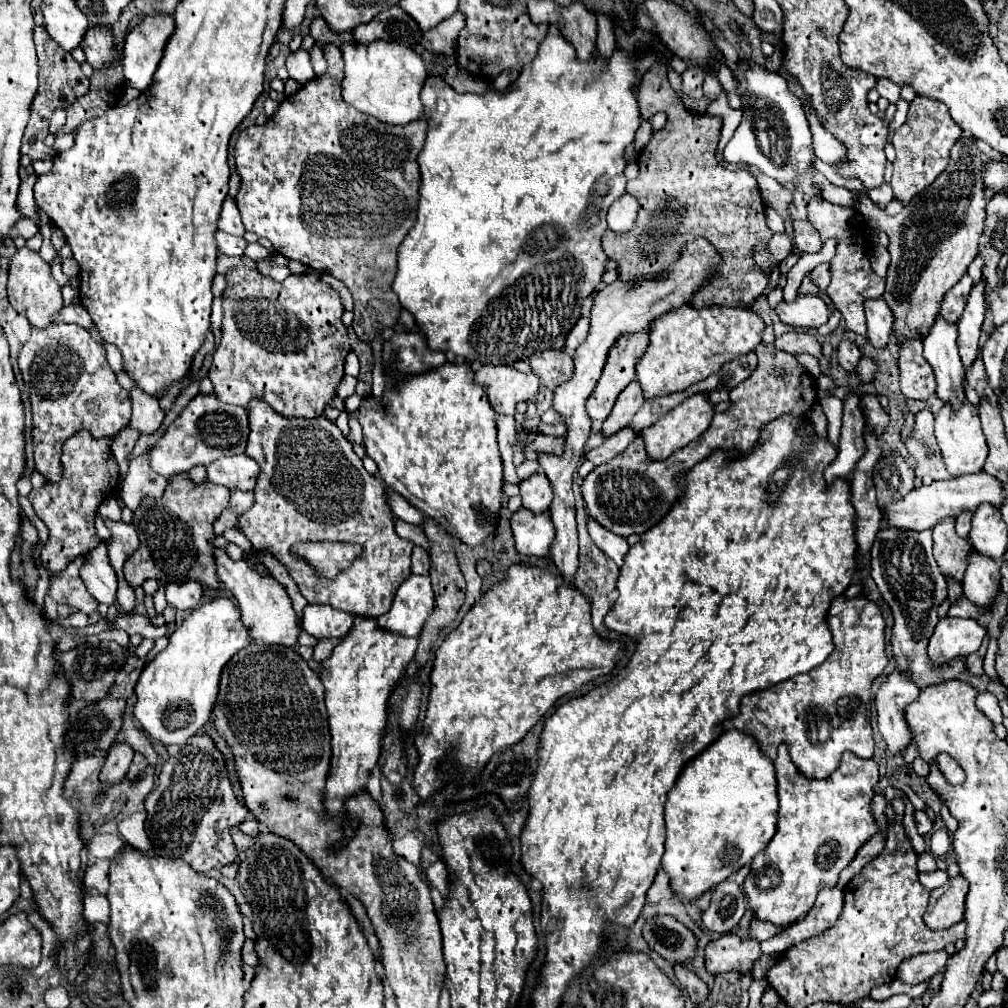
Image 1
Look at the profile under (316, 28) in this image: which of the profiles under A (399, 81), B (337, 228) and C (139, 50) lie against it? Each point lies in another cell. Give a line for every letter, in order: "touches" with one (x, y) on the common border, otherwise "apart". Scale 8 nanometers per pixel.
A: touches (346, 42)
B: touches (331, 43)
C: apart

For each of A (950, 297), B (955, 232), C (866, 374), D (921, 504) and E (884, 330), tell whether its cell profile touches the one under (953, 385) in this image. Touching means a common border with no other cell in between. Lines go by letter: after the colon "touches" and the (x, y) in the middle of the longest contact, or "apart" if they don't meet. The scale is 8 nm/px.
A: touches (946, 319)
B: touches (930, 327)
C: apart
D: apart
E: apart

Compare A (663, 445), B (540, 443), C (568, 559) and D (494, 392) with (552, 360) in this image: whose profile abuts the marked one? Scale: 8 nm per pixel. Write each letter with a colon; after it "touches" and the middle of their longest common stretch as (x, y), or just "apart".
A: apart
B: apart
C: touches (571, 374)
D: touches (538, 377)

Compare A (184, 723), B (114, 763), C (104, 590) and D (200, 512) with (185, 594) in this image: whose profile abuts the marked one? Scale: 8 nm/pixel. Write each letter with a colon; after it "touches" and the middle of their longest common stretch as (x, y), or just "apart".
A: touches (196, 607)
B: apart
C: apart
D: touches (187, 580)

